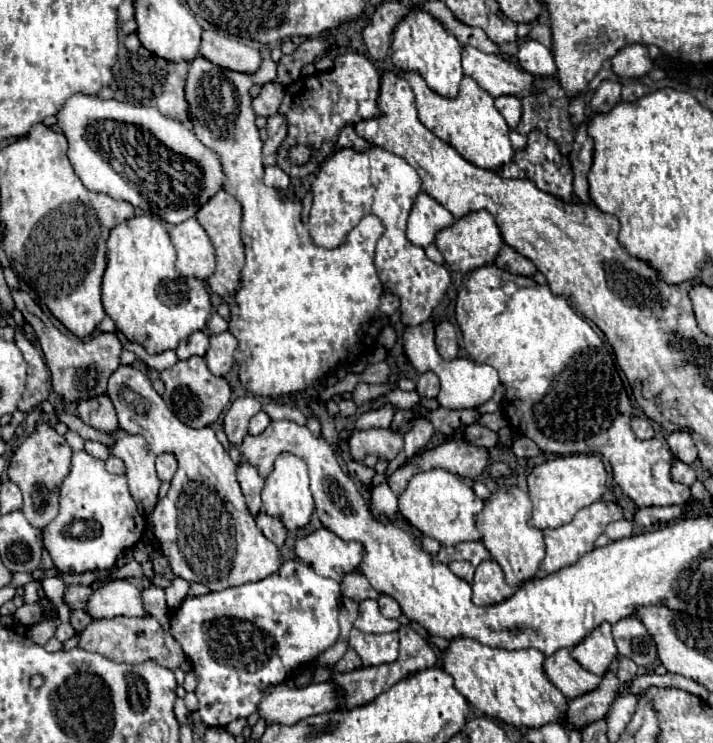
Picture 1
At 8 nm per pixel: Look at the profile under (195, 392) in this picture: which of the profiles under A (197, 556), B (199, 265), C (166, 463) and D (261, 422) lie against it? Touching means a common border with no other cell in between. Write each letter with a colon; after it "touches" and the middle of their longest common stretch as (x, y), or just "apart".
A: touches (179, 418)
B: apart
C: apart
D: apart

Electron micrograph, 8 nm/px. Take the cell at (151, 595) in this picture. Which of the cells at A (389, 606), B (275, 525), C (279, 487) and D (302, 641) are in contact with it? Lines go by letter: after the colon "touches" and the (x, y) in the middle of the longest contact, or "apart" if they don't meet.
A: apart
B: apart
C: apart
D: touches (169, 622)

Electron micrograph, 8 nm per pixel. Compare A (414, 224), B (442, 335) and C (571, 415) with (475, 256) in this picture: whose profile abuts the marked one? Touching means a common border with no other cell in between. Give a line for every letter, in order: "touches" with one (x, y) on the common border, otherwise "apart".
A: touches (442, 228)
B: apart
C: touches (477, 268)

